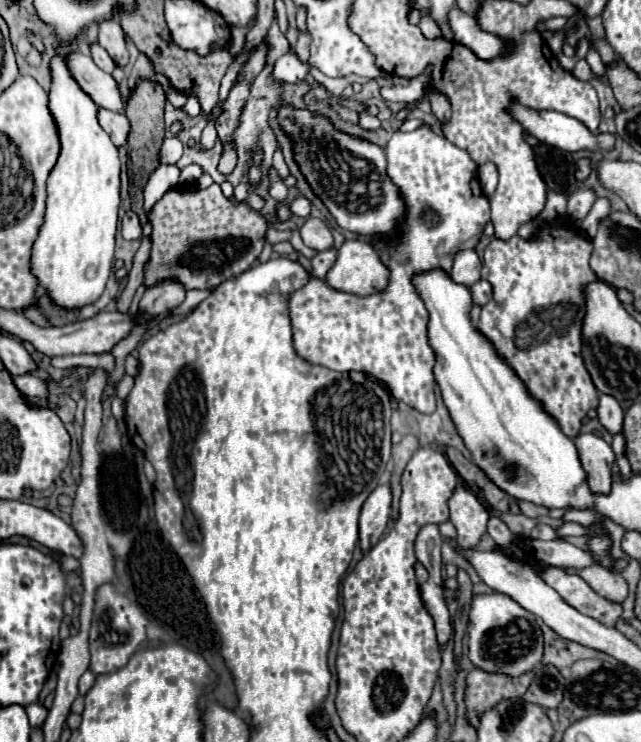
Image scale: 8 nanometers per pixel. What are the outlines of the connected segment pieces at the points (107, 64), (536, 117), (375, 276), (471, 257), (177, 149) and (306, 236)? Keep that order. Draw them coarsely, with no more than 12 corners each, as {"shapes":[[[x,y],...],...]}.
{"shapes":[[[92,45],[92,59],[102,71],[112,73],[116,63],[100,47]],[[512,101],[506,113],[526,133],[564,151],[612,149],[580,121]],[[344,241],[326,275],[332,289],[366,297],[388,287],[374,245]],[[474,249],[458,251],[450,269],[456,283],[480,281],[480,257]],[[176,136],[165,138],[160,163],[176,163],[182,143]],[[308,219],[300,229],[302,241],[316,251],[334,247],[328,225]]]}

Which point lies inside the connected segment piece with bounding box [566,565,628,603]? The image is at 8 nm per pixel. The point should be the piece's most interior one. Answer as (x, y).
(612, 585)

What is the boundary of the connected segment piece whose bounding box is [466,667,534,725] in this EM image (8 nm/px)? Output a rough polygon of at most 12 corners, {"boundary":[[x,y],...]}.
{"boundary":[[474,667],[466,679],[470,721],[500,699],[522,697],[534,671],[510,677]]}

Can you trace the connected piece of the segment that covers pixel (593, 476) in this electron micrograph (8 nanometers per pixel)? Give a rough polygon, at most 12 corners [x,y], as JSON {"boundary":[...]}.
{"boundary":[[594,433],[574,437],[592,491],[610,491],[612,447]]}

